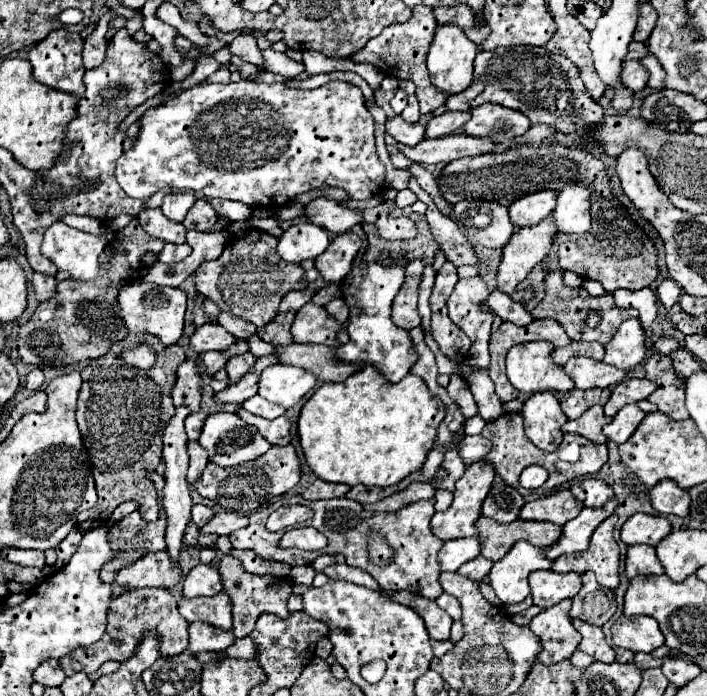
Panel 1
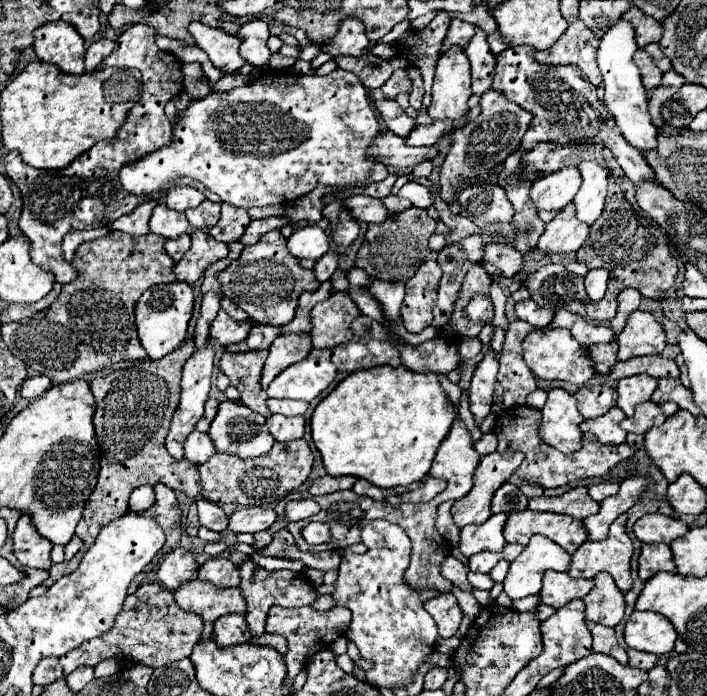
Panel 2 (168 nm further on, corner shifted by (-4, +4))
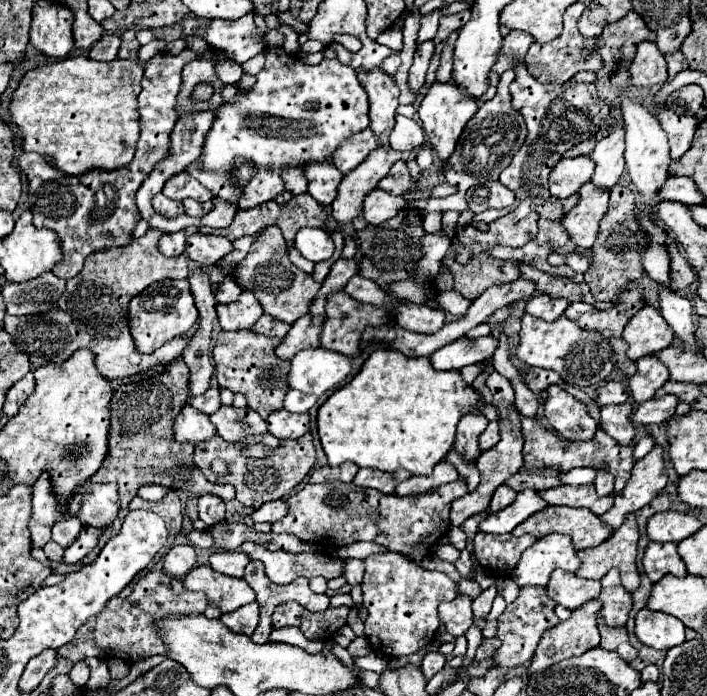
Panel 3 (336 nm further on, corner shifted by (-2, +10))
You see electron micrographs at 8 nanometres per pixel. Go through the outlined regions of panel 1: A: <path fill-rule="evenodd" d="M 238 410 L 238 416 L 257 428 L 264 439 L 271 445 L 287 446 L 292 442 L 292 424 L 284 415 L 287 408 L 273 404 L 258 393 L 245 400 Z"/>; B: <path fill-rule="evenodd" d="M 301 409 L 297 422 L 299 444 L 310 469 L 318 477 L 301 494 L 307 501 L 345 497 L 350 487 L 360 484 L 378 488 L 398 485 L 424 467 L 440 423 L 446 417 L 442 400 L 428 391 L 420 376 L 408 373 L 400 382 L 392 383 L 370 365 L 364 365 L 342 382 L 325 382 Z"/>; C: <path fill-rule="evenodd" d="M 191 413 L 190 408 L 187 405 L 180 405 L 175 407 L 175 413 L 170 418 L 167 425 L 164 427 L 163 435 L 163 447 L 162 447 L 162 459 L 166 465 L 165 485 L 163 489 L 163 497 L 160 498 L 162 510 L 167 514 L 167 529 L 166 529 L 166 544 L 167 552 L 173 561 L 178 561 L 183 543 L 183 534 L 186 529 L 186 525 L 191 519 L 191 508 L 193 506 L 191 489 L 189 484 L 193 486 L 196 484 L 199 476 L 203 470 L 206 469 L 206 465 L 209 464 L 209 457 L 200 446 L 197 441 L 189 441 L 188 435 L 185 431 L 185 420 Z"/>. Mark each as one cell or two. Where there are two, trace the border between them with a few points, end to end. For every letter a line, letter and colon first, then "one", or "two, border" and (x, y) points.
A: two, border (240, 407), (244, 407), (252, 413), (268, 419), (283, 415)
B: two, border (318, 478), (320, 477), (332, 482), (347, 483), (350, 486)
C: two, border (189, 441), (186, 445), (188, 454), (186, 480), (189, 483)

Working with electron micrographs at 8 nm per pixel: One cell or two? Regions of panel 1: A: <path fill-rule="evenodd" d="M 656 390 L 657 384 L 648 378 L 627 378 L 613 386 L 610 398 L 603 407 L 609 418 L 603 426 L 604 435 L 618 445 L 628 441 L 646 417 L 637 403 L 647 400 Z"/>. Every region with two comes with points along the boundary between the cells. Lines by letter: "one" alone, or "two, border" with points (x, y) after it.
A: two, border (636, 403), (627, 403), (609, 418)

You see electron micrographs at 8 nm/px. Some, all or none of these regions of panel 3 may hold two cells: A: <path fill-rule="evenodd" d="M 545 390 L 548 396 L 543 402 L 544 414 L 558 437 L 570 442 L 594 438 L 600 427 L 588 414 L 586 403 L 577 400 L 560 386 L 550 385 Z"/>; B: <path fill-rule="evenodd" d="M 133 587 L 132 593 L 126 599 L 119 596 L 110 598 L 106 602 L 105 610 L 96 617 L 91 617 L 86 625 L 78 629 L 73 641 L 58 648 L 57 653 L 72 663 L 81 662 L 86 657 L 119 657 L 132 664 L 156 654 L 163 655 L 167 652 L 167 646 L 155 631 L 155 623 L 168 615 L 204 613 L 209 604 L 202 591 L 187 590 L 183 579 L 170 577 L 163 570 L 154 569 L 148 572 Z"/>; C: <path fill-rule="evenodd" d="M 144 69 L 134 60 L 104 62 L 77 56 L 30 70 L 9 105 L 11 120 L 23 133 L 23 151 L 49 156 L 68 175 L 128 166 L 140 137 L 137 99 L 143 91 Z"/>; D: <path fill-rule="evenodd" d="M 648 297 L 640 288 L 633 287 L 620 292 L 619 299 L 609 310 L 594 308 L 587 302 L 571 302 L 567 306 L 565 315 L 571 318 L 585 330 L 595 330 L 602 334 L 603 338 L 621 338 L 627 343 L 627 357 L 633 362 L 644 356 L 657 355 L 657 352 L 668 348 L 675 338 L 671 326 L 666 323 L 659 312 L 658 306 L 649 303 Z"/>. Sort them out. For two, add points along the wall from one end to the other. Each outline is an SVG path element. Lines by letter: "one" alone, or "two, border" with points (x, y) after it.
A: one
B: one
C: one
D: two, border (648, 303), (625, 324), (622, 336)

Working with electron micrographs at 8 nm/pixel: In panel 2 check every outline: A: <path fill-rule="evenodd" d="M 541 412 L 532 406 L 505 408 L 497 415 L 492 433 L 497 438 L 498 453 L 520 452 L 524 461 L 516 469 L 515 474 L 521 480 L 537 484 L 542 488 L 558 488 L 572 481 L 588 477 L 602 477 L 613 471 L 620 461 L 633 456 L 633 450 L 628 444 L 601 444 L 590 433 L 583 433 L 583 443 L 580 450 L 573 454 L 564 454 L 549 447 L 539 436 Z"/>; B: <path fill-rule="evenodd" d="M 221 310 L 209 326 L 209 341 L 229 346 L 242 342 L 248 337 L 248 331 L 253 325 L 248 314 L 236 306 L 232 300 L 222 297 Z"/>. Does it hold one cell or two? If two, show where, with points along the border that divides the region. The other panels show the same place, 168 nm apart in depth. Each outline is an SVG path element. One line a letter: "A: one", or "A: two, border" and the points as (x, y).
A: one
B: two, border (221, 309), (234, 319), (249, 320)

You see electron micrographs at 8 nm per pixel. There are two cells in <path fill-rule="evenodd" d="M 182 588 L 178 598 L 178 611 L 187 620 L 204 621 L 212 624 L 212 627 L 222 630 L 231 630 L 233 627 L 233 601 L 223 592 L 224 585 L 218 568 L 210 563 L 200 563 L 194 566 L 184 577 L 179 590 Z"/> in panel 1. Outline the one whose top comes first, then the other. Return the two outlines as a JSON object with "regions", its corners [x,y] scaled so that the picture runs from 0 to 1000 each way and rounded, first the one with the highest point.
{"regions":[[[[283,809],[260,829],[253,848],[256,845],[253,853],[263,859],[300,858],[314,851],[317,841],[308,816],[297,809]]],[[[315,849],[300,858],[255,856],[250,868],[253,881],[264,891],[289,892],[320,907],[330,901],[330,864]]]]}

